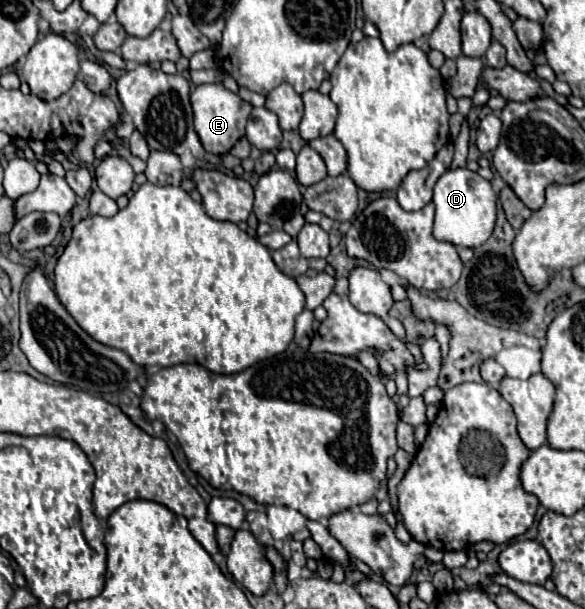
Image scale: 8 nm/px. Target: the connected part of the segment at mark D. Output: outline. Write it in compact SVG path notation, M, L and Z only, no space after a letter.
M448 169L434 185L432 203L436 207L434 237L452 245L462 245L476 249L492 235L496 223L496 193L490 181L482 179L478 173L464 169Z

